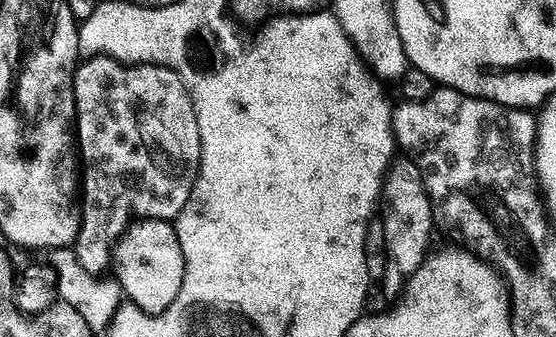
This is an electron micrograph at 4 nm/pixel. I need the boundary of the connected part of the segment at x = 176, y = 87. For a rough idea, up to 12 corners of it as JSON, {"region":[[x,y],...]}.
{"region":[[73,73],[81,225],[104,274],[135,219],[172,222],[201,162],[183,79]]}

